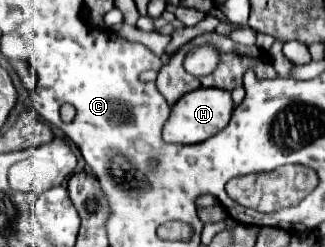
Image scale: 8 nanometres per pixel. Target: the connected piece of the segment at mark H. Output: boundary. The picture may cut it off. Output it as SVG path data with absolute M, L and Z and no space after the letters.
M195 89L187 95L183 95L173 107L171 115L163 127L163 139L167 143L181 143L181 145L193 145L201 143L215 133L219 133L231 119L233 113L233 99L231 93L225 89Z

